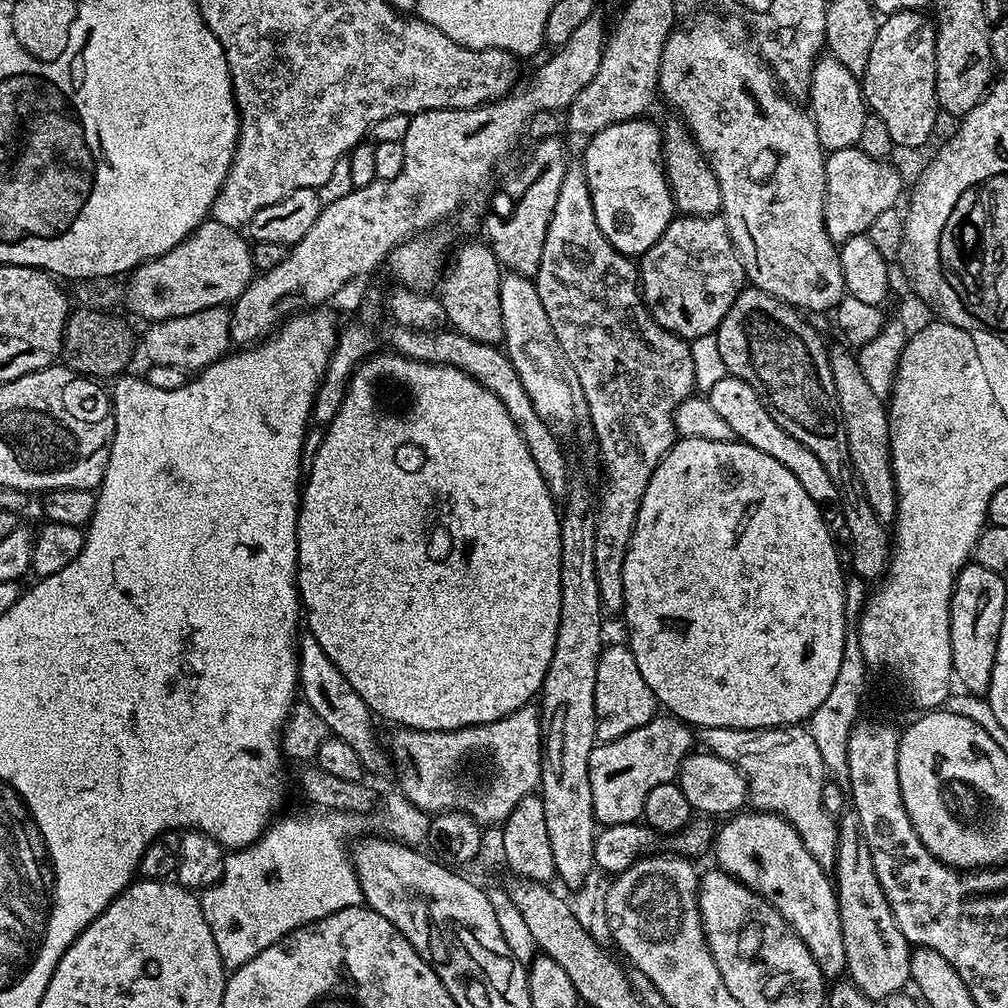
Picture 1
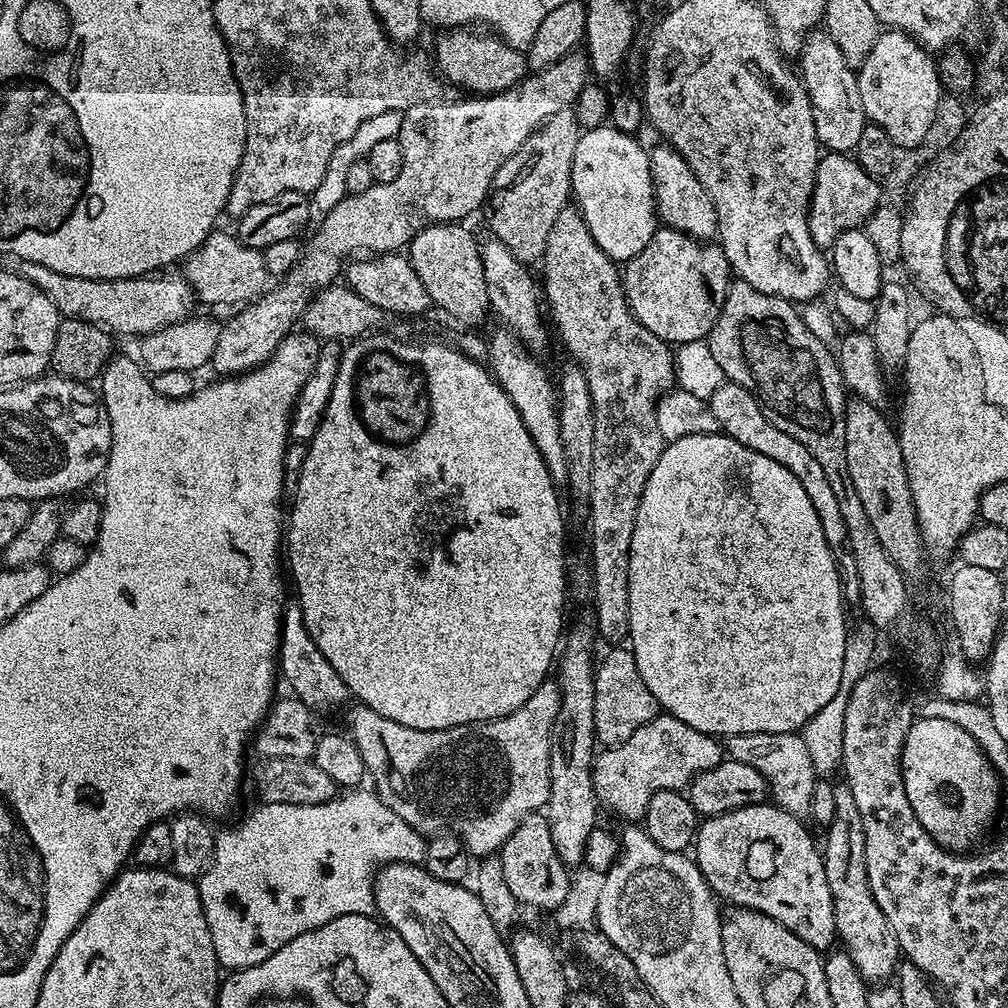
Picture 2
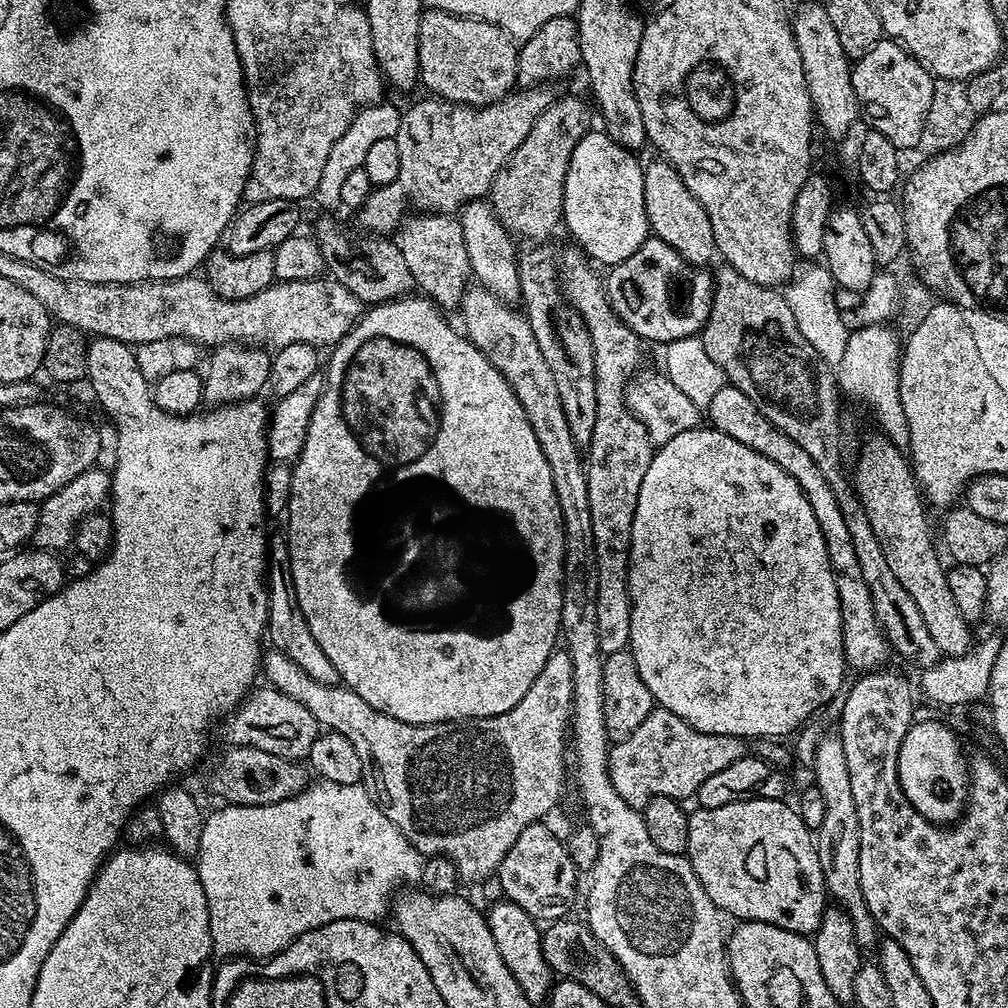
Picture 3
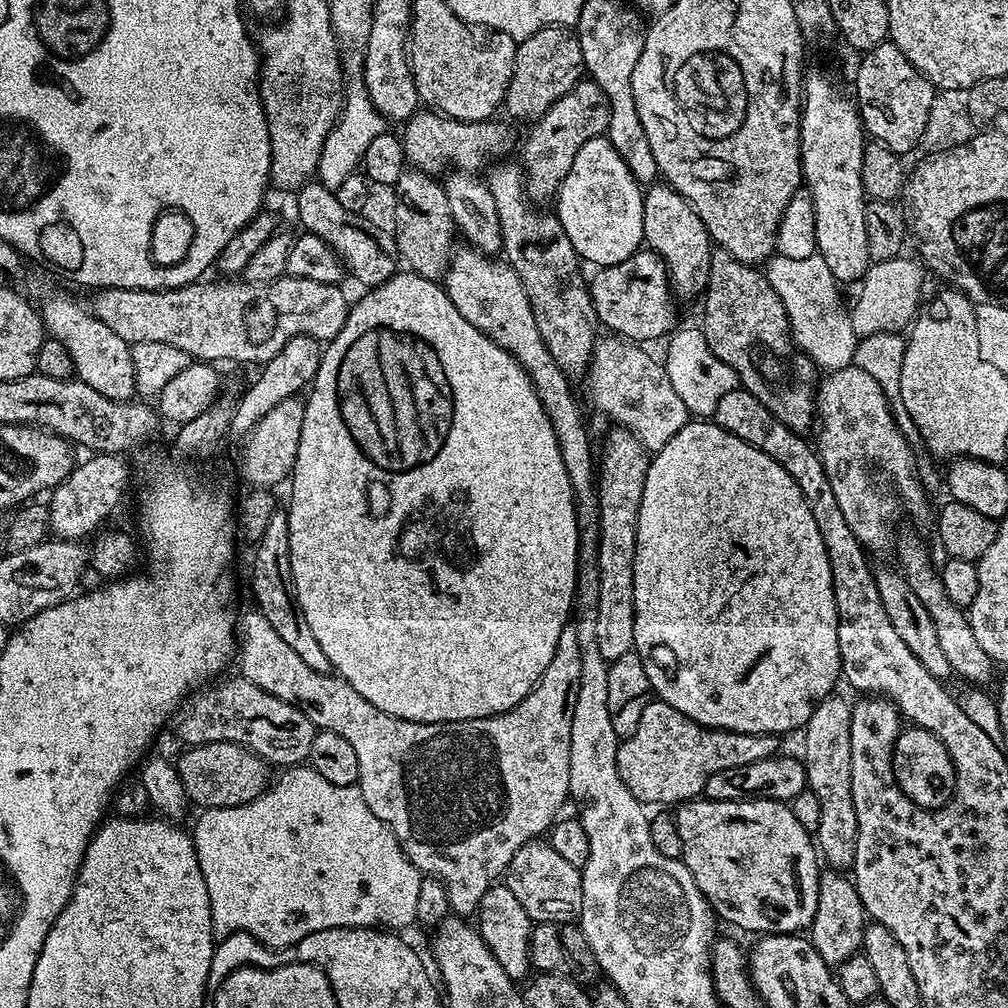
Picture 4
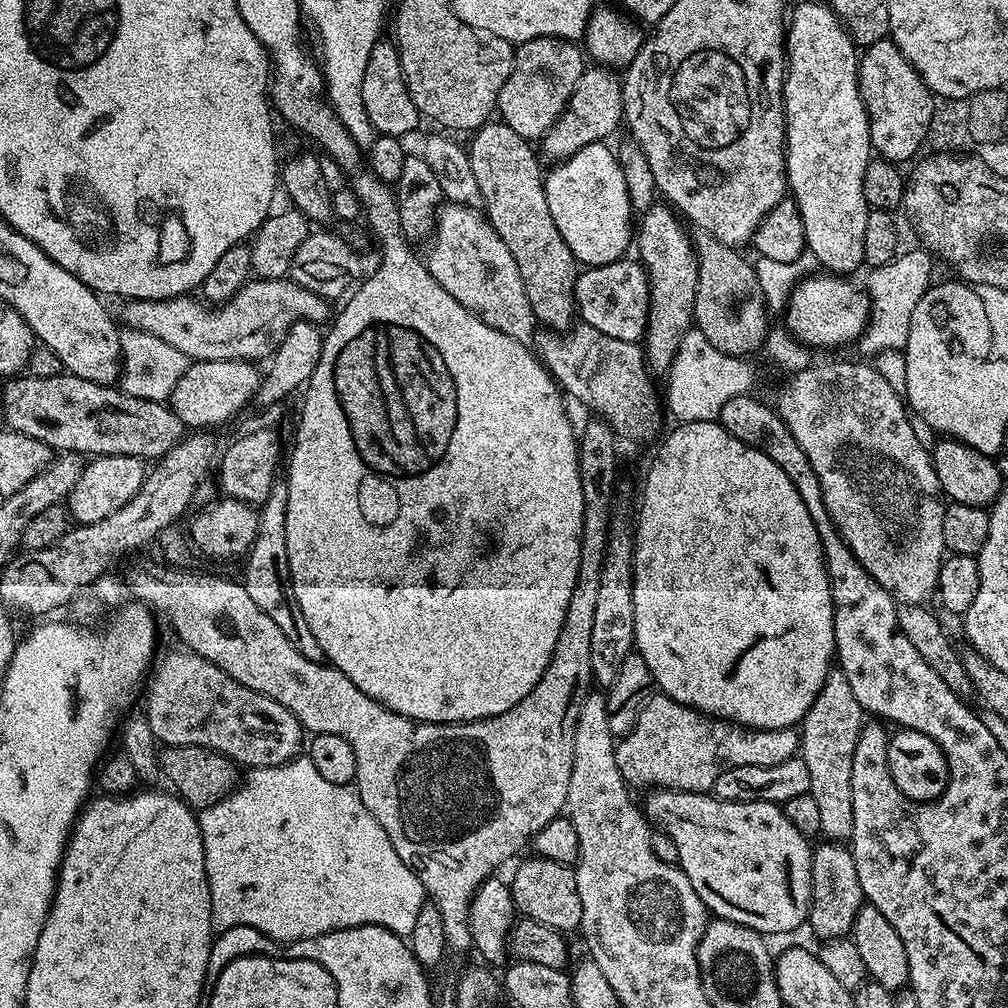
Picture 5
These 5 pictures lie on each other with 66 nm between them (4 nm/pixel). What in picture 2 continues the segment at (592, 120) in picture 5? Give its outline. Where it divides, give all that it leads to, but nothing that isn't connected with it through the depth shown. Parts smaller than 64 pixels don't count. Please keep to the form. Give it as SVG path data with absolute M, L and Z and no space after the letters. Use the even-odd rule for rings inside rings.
M572 108L554 114L544 121L536 131L518 146L518 150L500 167L500 172L492 179L492 191L486 201L488 224L492 227L491 235L502 241L506 250L518 258L518 262L529 266L543 261L546 242L550 238L550 230L554 230L554 222L558 222L558 214L569 207L572 196L572 167L574 166L574 150L578 147L578 138L582 131L580 120Z

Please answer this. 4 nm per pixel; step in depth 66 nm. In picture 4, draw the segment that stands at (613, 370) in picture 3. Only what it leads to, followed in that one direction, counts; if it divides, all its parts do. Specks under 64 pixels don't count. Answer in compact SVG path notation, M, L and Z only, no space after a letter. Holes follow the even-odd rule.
M609 427L604 445L598 448L598 475L595 477L597 514L599 516L598 554L598 654L609 662L622 658L622 654L633 651L634 642L634 554L638 534L638 510L642 502L642 490L650 463L650 454L625 428Z

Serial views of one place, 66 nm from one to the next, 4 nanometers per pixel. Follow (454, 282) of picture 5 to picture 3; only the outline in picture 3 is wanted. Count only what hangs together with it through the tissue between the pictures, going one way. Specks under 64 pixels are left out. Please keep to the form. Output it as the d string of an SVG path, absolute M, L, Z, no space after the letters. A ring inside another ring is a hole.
M481 286L465 288L458 305L459 312L464 319L463 331L468 339L503 374L526 410L534 438L538 438L538 446L542 446L542 454L550 464L564 518L564 548L594 548L587 467L582 449L574 442L574 434L570 434L570 425L562 410L562 398L554 383L554 373L550 371L550 362L542 358L542 350L538 350L538 341L534 339L534 330L530 330L528 317Z

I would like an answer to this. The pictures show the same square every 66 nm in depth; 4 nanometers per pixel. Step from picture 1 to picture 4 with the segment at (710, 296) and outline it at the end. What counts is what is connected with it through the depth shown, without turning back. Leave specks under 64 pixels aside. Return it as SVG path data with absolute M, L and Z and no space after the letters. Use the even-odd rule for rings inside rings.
M651 250L635 252L626 262L618 262L609 268L600 268L597 276L590 280L592 293L592 310L595 319L604 324L609 333L615 334L629 342L644 342L640 340L656 340L667 337L677 327L676 304L674 293L668 283L668 267L664 261Z

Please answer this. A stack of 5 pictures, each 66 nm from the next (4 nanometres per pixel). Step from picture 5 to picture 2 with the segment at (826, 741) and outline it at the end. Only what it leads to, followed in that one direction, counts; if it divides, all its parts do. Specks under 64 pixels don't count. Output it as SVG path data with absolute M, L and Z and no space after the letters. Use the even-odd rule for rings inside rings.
M840 782L835 787L834 818L826 826L825 832L828 833L824 836L824 844L822 840L822 855L826 882L834 902L838 940L843 951L850 954L854 966L858 966L858 974L862 974L865 982L884 982L895 973L896 965L902 959L900 943L898 938L894 938L894 930L890 930L890 922L886 922L886 914L882 914L870 890L866 874L866 830L862 830L862 814L858 814L858 806L847 783Z

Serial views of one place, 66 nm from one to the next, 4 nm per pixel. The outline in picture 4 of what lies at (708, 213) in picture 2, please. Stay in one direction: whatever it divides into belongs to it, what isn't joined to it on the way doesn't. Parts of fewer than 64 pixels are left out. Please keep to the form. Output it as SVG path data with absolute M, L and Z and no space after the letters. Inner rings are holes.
M667 182L651 183L647 185L644 193L642 230L644 231L644 244L651 251L655 252L664 261L664 265L668 267L668 283L673 293L677 297L699 297L704 289L708 287L708 275L710 274L710 262L712 261L714 251L714 241L709 236L706 226L702 222L702 218L698 218L694 206L690 206L690 202L686 198L682 198L682 194L678 194L678 190L671 188Z

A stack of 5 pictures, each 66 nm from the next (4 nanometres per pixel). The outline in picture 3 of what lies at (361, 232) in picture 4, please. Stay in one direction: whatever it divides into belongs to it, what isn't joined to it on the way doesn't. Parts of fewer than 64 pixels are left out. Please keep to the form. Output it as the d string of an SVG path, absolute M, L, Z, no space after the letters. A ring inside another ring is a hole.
M324 214L314 231L314 239L322 250L324 266L331 279L346 286L346 290L357 296L364 306L385 304L387 300L398 300L413 291L410 266L406 266L406 258L402 258L402 250L398 250L395 239L384 234L360 234L364 236L352 240L357 229L343 228L332 216L335 215Z

